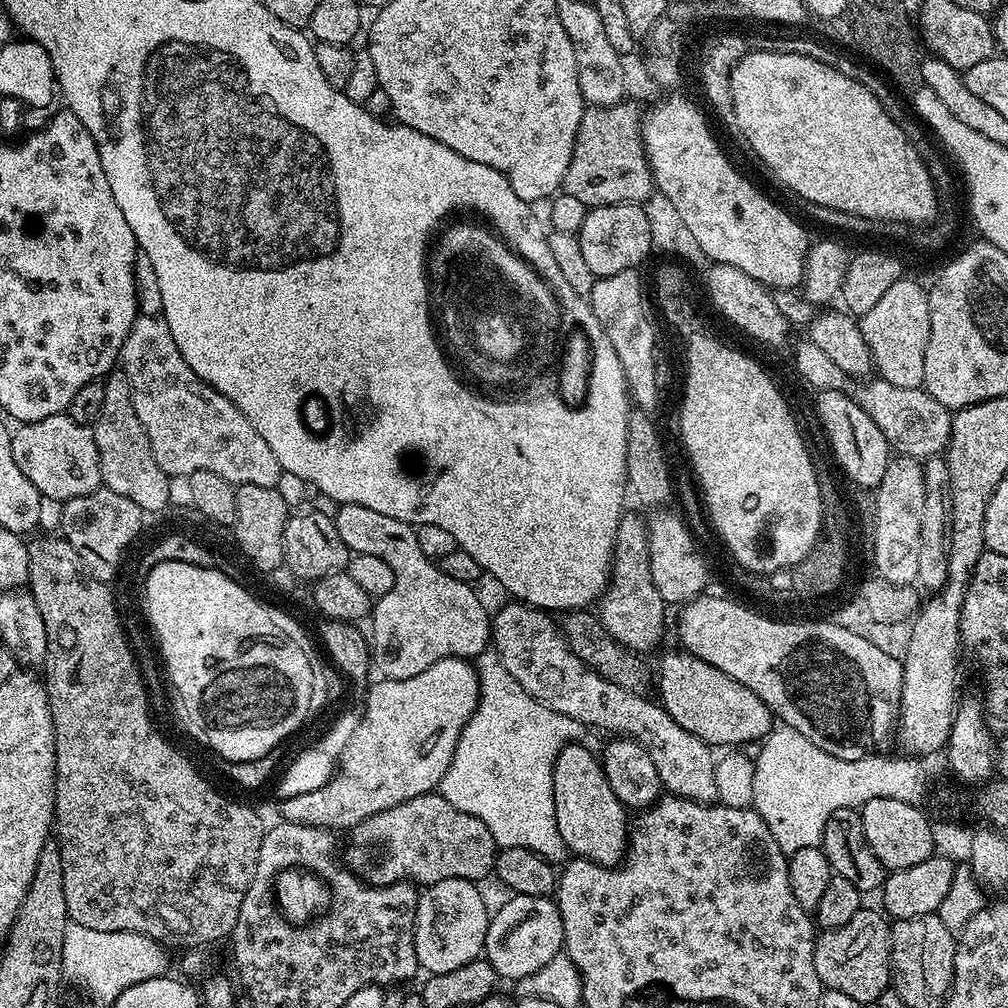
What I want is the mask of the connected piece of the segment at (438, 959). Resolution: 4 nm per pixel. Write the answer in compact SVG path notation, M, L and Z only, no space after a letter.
M443 880L429 884L419 893L416 901L416 921L414 922L414 946L416 962L425 973L456 970L466 962L477 959L484 951L484 939L488 933L490 908L484 905L484 896L477 885L470 880Z

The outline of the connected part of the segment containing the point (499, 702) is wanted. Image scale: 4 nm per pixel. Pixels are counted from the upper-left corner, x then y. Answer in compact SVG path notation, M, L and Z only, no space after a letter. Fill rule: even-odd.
M485 650L475 657L476 687L478 695L472 715L464 721L464 728L456 742L450 764L438 785L440 795L458 806L466 814L474 814L490 830L493 840L500 848L525 848L538 853L549 862L564 862L569 859L568 848L558 834L558 822L554 818L554 762L556 756L579 732L582 725L568 716L550 710L538 702L502 666L500 655L494 650Z

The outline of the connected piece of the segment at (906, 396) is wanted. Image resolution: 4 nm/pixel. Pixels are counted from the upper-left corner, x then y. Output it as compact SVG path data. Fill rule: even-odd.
M868 378L857 384L860 385L856 389L851 389L852 399L870 414L870 418L874 418L874 426L886 434L886 442L893 453L927 458L941 455L947 449L952 437L953 413L923 387L894 386L879 378Z

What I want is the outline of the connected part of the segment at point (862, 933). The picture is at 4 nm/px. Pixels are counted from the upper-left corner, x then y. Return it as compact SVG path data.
M861 910L846 926L821 931L814 946L814 970L821 985L847 994L862 1006L875 1005L877 998L890 988L892 930L889 921L877 912Z

